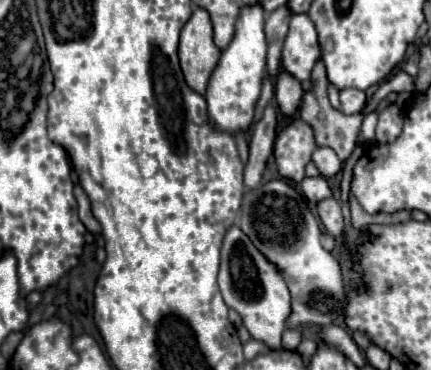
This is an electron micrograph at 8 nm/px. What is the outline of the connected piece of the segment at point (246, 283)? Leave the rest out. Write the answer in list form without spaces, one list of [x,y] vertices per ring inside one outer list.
[[[232,226],[224,238],[218,286],[226,306],[240,314],[250,336],[266,342],[272,350],[280,350],[284,322],[290,314],[290,292],[278,270],[254,248],[254,244],[238,226]]]

